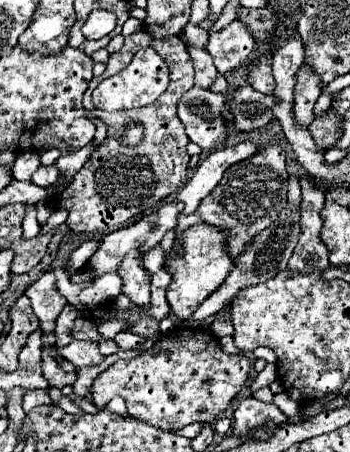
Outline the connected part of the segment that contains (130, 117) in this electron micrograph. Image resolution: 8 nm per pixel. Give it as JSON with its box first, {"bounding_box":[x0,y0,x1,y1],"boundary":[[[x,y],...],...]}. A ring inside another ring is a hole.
{"bounding_box":[56,31,194,231],"boundary":[[[138,31],[126,37],[124,47],[110,55],[110,61],[106,65],[106,71],[100,77],[92,77],[88,91],[84,93],[84,109],[96,113],[106,125],[110,139],[104,139],[104,143],[94,151],[92,159],[76,173],[74,181],[56,197],[56,207],[68,209],[68,221],[66,225],[72,231],[106,231],[106,229],[120,229],[130,221],[136,221],[138,217],[148,215],[154,205],[172,195],[178,193],[186,181],[188,181],[188,161],[190,155],[186,153],[188,135],[184,131],[184,125],[180,123],[176,115],[176,103],[184,91],[194,87],[194,67],[192,59],[188,55],[188,45],[180,37],[166,37],[166,39],[154,39],[146,31]],[[136,45],[149,45],[166,61],[170,69],[170,87],[156,99],[152,105],[130,109],[130,111],[96,111],[92,103],[92,91],[98,87],[98,83],[110,75],[116,75],[124,67],[130,65],[132,57],[136,55]],[[130,123],[140,123],[144,127],[144,137],[138,145],[126,147],[122,145],[122,131]]]}

